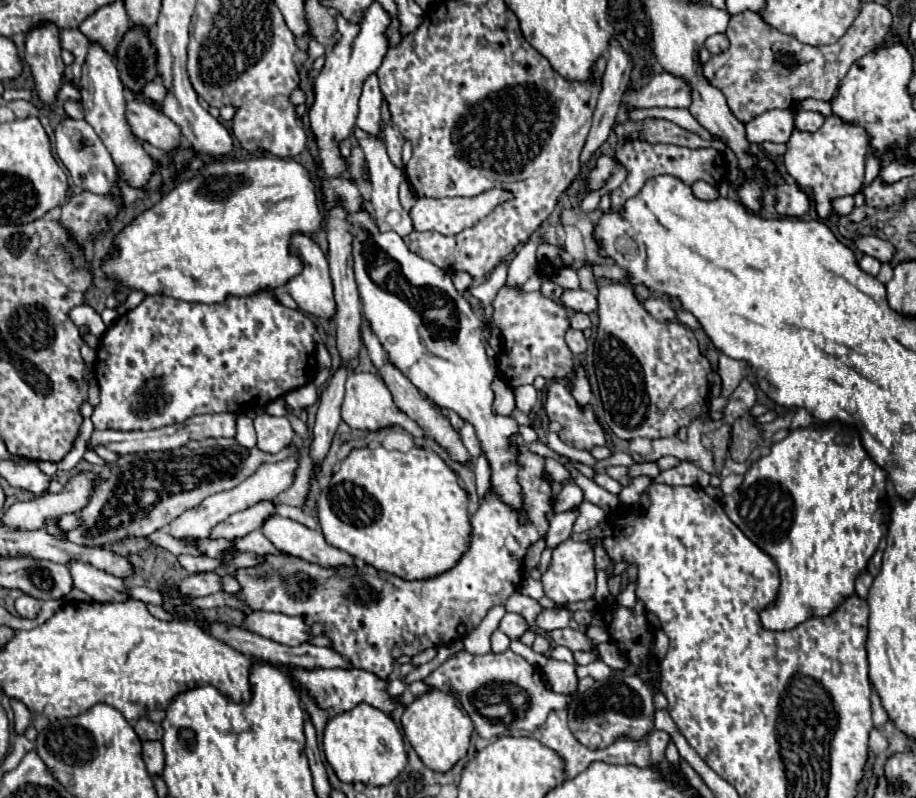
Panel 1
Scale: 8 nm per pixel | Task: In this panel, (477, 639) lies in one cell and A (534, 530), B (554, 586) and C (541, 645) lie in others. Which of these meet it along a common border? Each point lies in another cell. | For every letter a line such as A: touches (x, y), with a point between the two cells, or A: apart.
A: touches (482, 619)
B: apart
C: apart

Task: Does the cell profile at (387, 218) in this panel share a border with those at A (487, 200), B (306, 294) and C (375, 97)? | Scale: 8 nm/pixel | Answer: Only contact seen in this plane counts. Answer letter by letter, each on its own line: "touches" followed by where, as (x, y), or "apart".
A: touches (411, 220)
B: apart
C: touches (367, 133)

